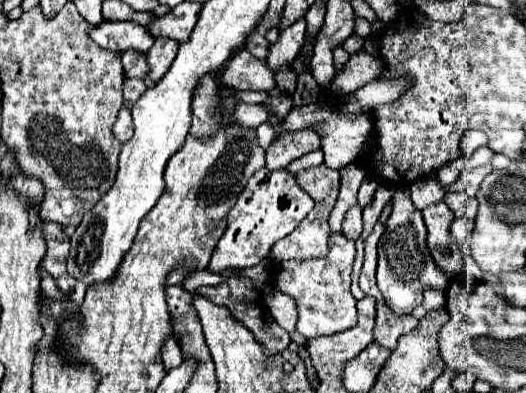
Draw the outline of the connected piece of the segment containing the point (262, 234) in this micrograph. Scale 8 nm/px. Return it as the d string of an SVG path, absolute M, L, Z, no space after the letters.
M259 169L241 191L237 203L229 211L229 227L219 239L207 269L211 273L223 273L227 269L247 269L257 265L269 255L271 245L289 235L313 209L313 201L305 191L297 187L297 181L286 169L269 171Z

